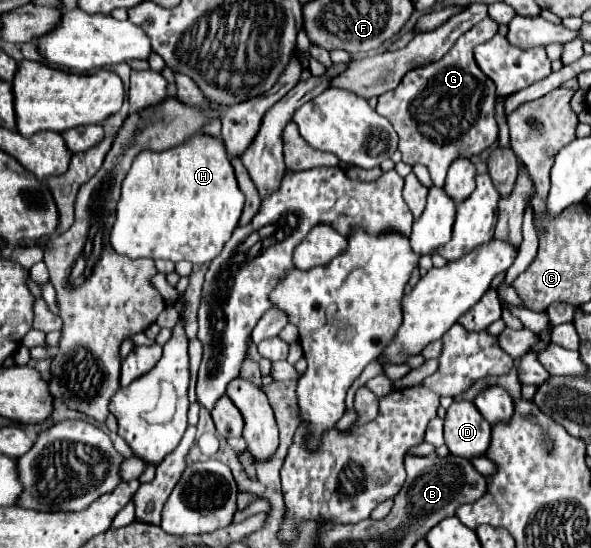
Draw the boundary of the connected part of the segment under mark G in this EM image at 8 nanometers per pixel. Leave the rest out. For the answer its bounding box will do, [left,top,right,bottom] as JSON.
[376,17,498,187]

